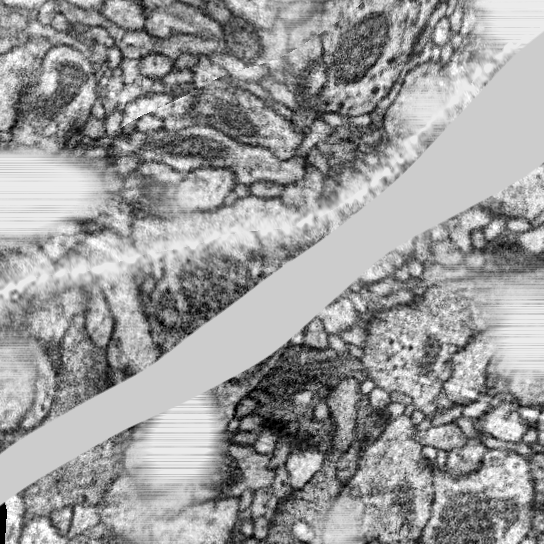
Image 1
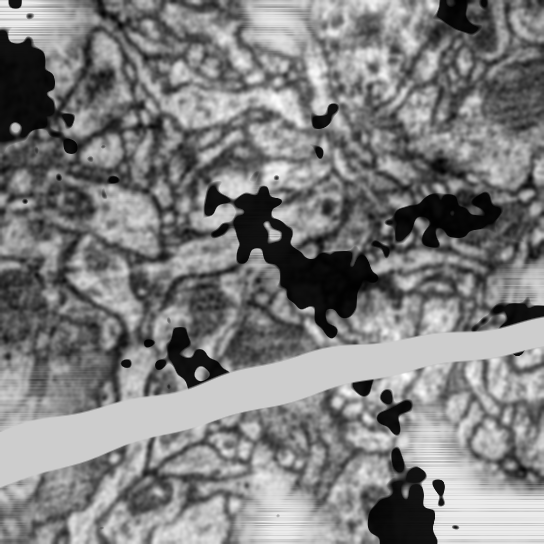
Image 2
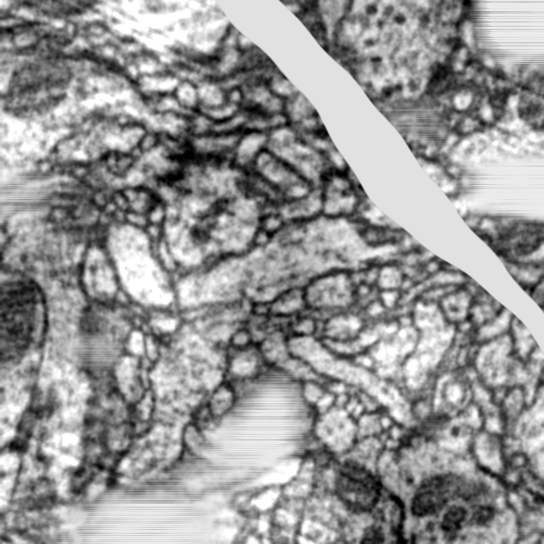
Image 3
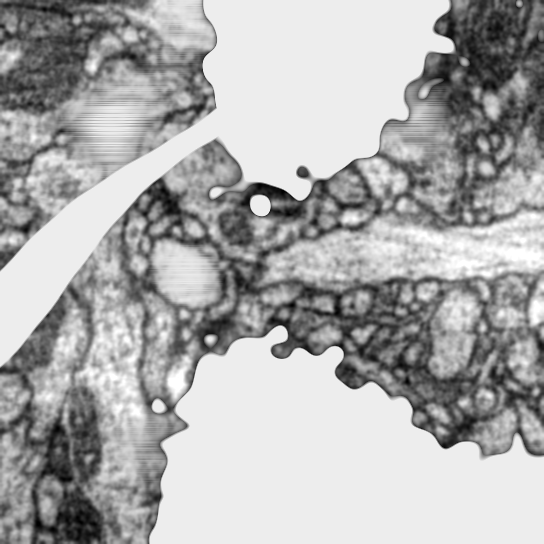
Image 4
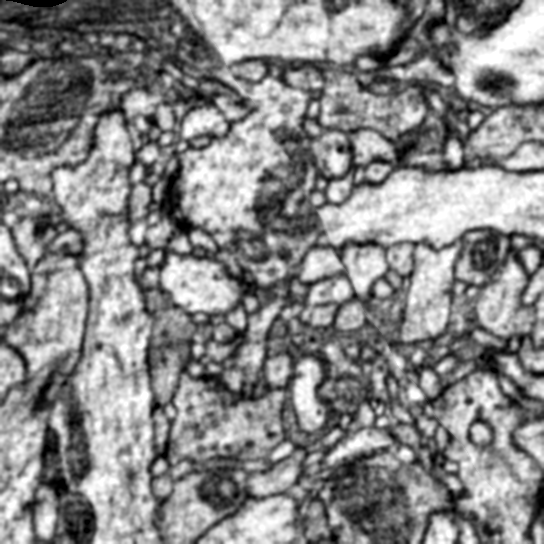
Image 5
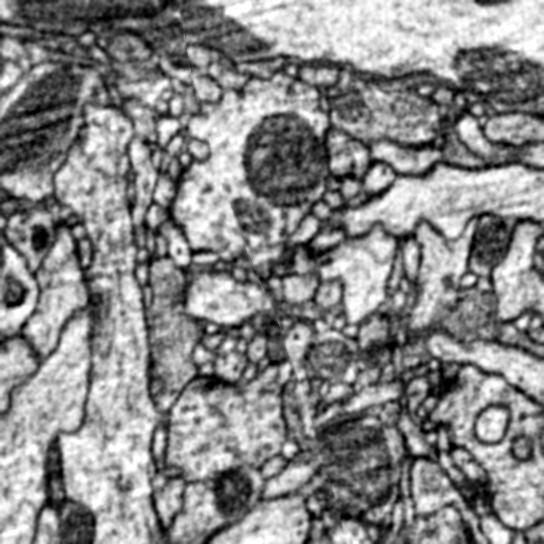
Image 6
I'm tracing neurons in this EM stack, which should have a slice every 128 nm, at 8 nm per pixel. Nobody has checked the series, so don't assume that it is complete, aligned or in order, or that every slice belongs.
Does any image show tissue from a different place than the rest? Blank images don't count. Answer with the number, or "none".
none

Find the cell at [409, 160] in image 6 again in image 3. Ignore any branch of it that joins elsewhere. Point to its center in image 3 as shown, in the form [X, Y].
[306, 161]

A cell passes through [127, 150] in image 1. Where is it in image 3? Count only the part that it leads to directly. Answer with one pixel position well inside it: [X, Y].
[309, 209]

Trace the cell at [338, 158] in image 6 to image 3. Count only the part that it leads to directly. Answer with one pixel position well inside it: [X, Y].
[292, 185]

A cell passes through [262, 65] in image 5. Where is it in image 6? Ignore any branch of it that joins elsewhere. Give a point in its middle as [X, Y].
[266, 69]

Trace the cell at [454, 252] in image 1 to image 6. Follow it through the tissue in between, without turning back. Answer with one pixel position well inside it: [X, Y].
[412, 252]

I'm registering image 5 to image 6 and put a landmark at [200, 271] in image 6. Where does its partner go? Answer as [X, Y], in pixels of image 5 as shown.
[204, 265]

